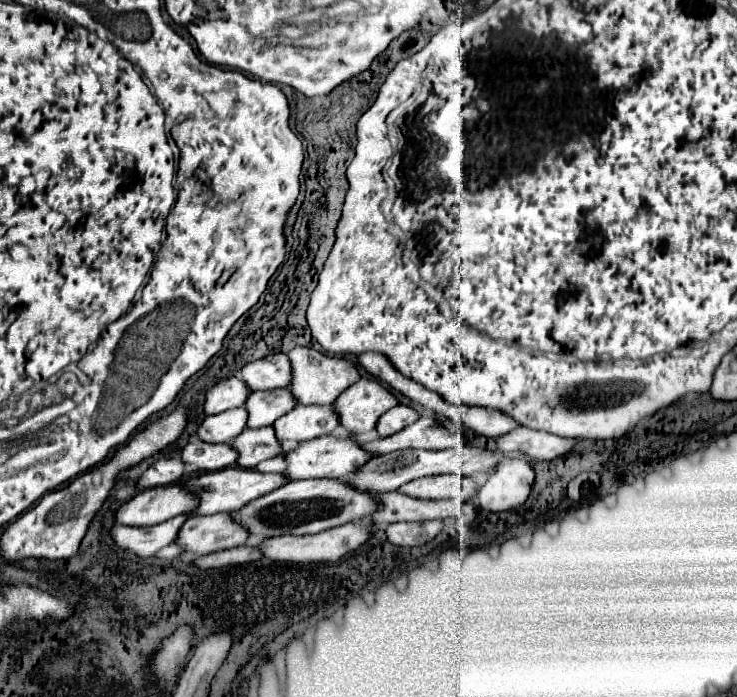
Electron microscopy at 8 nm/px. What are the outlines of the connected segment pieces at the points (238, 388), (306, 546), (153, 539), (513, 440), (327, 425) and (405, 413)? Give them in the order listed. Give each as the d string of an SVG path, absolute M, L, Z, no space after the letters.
M229 378L213 386L205 400L205 412L207 414L221 414L229 408L245 406L247 398L251 394L251 388L241 378Z
M361 522L361 524L343 524L343 526L335 526L331 530L323 530L319 534L311 534L311 536L279 536L279 538L269 538L265 540L259 548L263 550L263 554L271 560L279 560L279 562L337 562L339 558L343 558L347 552L353 552L357 548L361 548L373 534L373 522Z
M179 514L167 522L161 522L155 526L145 526L145 528L115 526L113 538L121 548L135 552L137 556L149 558L149 556L155 556L161 548L165 548L177 540L177 534L185 520L187 520L187 514Z
M521 426L511 434L499 436L497 450L499 452L523 452L535 460L555 460L571 452L577 442L579 440L575 438L563 438L551 432L531 430L531 428Z
M297 404L291 412L281 416L275 424L281 440L313 440L331 434L339 426L339 414L333 406L303 406Z
M399 404L399 406L387 410L387 412L379 418L379 422L377 422L377 432L379 432L381 436L391 436L391 434L403 430L405 426L413 424L417 418L419 418L419 412L417 412L415 408Z

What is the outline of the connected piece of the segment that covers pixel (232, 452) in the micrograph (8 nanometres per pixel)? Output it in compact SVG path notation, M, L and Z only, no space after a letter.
M191 440L181 450L181 460L195 470L215 472L227 466L235 466L239 452L231 444L209 444L203 440Z

